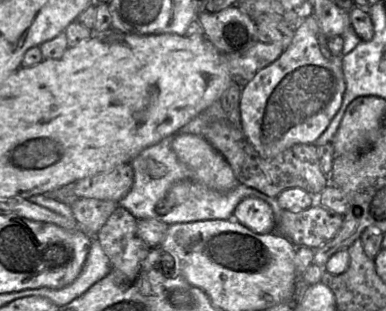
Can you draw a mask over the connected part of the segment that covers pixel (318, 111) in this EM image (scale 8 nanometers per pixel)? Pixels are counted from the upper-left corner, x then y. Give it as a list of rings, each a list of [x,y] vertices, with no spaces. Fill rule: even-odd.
[[[315,16],[303,17],[291,44],[274,62],[259,70],[242,86],[239,103],[240,128],[248,142],[264,158],[272,158],[295,144],[313,144],[326,130],[339,110],[345,91],[341,56],[326,58],[318,42],[319,22]]]

